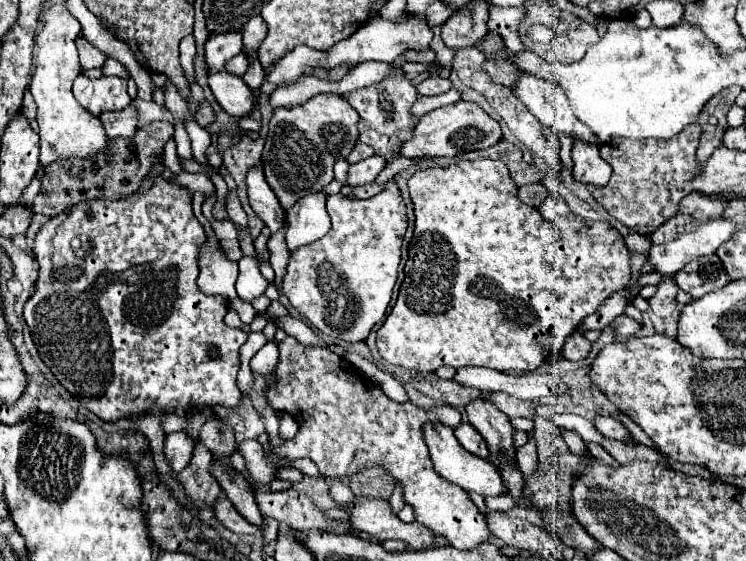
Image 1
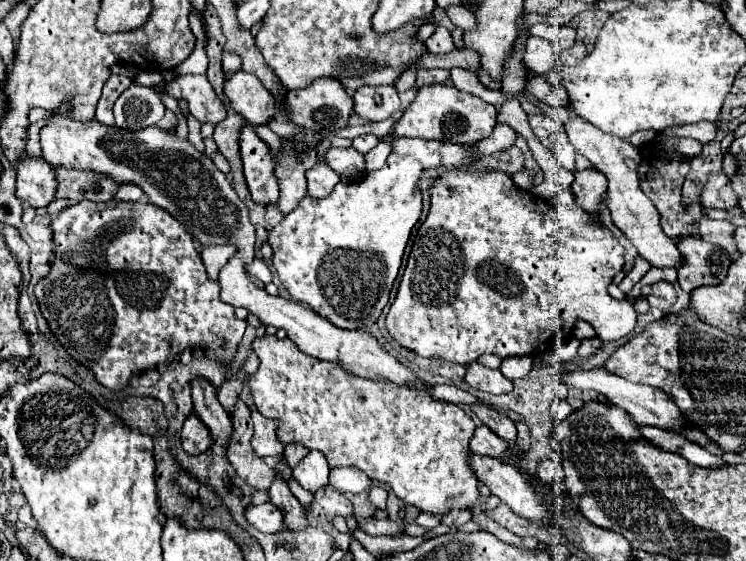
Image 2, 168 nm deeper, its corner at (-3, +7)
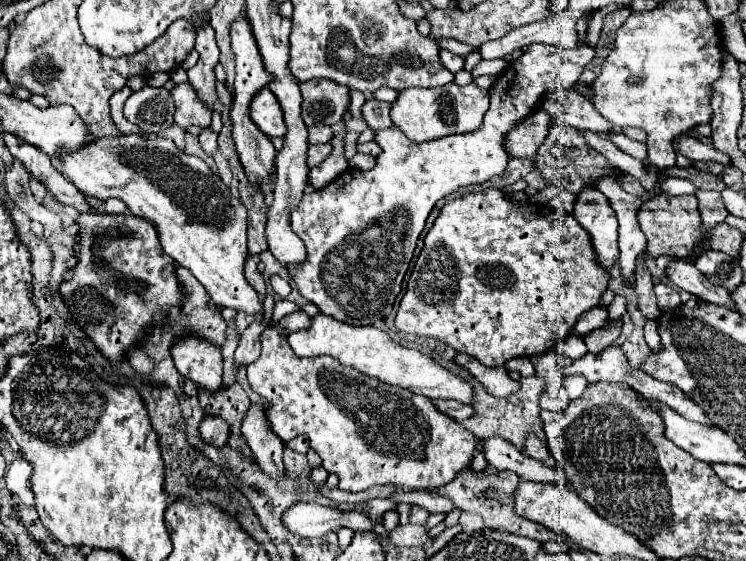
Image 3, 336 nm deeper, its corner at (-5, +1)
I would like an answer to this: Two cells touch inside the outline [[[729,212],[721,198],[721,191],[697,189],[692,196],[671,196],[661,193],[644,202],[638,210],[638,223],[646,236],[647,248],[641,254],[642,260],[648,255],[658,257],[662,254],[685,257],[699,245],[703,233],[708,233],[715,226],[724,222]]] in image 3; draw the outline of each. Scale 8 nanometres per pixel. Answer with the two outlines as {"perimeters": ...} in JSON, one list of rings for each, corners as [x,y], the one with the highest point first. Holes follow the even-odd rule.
{"perimeters":[[[[697,189],[698,210],[701,218],[701,231],[708,233],[715,226],[724,222],[729,212],[721,198],[721,191],[706,191]]],[[[661,193],[640,206],[637,219],[647,240],[646,251],[640,256],[642,260],[648,255],[654,257],[662,256],[662,254],[676,255],[676,257],[688,256],[699,245],[703,236],[698,200],[693,195],[671,196]]]]}

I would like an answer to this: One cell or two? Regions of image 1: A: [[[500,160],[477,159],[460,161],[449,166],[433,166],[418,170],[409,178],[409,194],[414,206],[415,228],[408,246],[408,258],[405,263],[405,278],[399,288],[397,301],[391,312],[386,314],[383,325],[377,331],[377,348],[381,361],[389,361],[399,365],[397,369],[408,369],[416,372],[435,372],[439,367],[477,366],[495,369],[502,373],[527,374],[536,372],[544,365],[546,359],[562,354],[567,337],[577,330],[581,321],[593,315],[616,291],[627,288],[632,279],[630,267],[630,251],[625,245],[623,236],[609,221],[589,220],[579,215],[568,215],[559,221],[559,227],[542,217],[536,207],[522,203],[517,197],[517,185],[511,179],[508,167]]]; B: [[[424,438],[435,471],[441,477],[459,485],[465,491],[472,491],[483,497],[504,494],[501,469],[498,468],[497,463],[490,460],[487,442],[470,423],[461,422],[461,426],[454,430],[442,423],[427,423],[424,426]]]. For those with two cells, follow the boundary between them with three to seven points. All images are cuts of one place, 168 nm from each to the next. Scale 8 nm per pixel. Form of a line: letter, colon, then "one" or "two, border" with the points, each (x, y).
A: one
B: two, border (454, 430), (454, 436), (464, 448), (476, 456), (489, 458)

